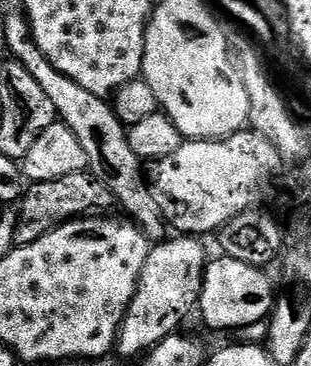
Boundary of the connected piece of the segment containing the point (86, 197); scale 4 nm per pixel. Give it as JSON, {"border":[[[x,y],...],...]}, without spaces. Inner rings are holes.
{"border":[[[72,174],[63,176],[63,180],[51,180],[50,182],[35,182],[26,189],[21,198],[19,209],[16,211],[17,220],[17,246],[29,245],[39,240],[47,232],[51,232],[61,223],[97,212],[100,206],[111,202],[109,190],[98,182],[92,174]]]}

